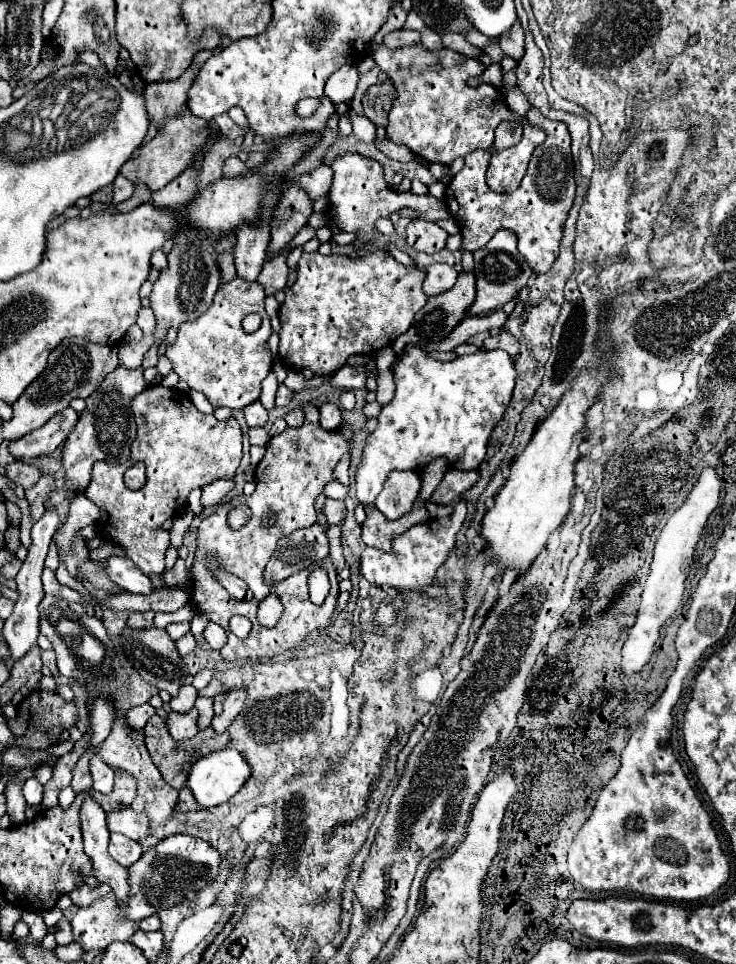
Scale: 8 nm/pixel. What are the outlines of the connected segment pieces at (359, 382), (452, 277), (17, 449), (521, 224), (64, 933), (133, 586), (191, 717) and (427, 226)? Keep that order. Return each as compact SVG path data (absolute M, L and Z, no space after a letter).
M344 365L336 375L330 379L330 383L342 391L352 391L352 389L362 389L366 381L366 367L350 367Z
M434 263L426 269L426 281L424 281L424 293L428 297L440 295L444 291L448 291L458 279L458 271L450 265L444 263Z
M66 407L40 429L30 431L28 435L12 441L8 449L18 461L50 455L56 451L58 445L62 445L68 439L70 431L76 427L76 421L78 421L78 413L72 407Z
M534 109L528 111L526 119L530 125L546 131L546 141L534 151L530 167L520 187L512 193L492 193L490 187L486 185L486 169L490 153L474 151L466 155L464 169L456 173L454 179L446 185L444 201L448 205L452 219L458 223L462 231L462 251L470 253L478 251L494 237L496 231L506 229L516 233L518 251L524 255L534 273L544 273L556 261L564 221L576 197L576 177L570 153L570 133L566 125L560 121L550 121Z
M62 919L58 925L56 925L56 941L58 941L58 945L70 945L72 941L74 941L74 937L72 937L72 927L70 927L70 921L66 921L66 919Z
M114 555L114 557L108 557L104 563L108 567L110 579L116 585L120 585L124 591L140 593L140 595L150 595L154 591L150 579L130 559L124 559L124 557L116 557Z
M190 709L188 713L170 713L168 715L168 731L172 735L174 741L178 743L184 743L188 739L192 739L196 733L198 733L198 727L196 727L196 717L198 717L198 711L196 709Z
M414 219L406 227L406 239L408 239L408 245L416 251L436 253L436 251L446 247L448 233L438 223Z

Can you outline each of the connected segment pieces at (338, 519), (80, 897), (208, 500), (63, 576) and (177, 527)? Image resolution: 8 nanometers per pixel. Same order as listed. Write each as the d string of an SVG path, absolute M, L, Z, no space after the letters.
M328 499L324 505L324 515L328 519L328 525L340 525L346 519L346 505L336 499Z
M100 883L98 887L95 888L84 884L70 893L70 899L72 899L72 903L74 903L76 907L88 907L96 897L100 899L100 897L108 895L110 891L112 891L112 889L110 889L110 885L106 885L106 883Z
M218 479L216 483L212 483L206 489L202 489L202 505L208 507L208 505L220 503L232 489L234 489L234 481L222 481L222 479Z
M60 563L60 567L58 567L58 571L56 571L56 577L58 577L58 581L63 585L66 585L83 595L91 595L91 593L83 586L80 581L70 577L68 573L68 569L66 569L66 563Z
M186 509L184 513L180 513L180 515L174 519L174 527L172 527L170 539L172 539L172 545L174 545L176 549L180 549L180 545L183 544L184 533L188 531L192 519L194 519L194 513L192 513L190 509Z

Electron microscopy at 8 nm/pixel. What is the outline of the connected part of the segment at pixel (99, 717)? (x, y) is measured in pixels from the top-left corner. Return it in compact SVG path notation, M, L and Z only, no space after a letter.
M96 699L90 721L92 721L92 731L94 731L92 741L94 741L94 747L98 747L108 737L108 731L112 729L114 707L106 699Z

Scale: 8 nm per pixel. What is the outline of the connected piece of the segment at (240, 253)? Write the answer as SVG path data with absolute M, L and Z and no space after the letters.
M264 217L264 223L260 227L240 227L236 237L238 243L234 247L234 265L238 277L252 283L258 279L258 273L266 259L266 249L270 243L268 219Z

